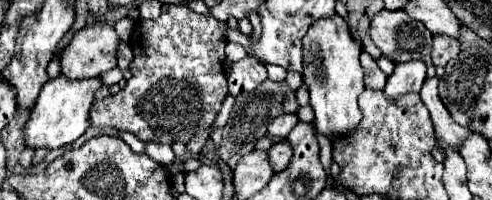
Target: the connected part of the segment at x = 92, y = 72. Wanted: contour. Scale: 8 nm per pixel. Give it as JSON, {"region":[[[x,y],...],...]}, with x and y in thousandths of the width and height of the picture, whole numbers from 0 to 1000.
{"region":[[[183,120],[150,170],[126,260],[126,370],[138,390],[191,390],[236,340],[244,190],[228,120]]]}

